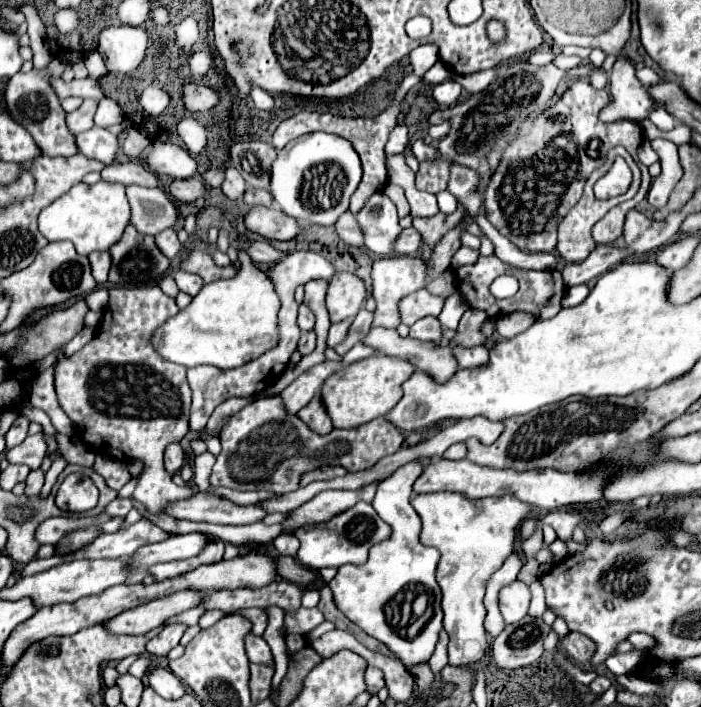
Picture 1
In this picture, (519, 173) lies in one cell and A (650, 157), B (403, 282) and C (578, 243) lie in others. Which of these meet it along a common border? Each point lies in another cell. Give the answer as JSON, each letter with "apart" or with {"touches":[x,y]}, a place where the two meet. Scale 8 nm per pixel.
{"A":{"touches":[637,150]},"B":"apart","C":{"touches":[586,181]}}

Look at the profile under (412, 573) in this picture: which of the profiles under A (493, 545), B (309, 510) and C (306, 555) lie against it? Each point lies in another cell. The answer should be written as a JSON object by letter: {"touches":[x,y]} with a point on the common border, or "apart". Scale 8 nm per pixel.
{"A":{"touches":[437,562]},"B":{"touches":[375,492]},"C":{"touches":[373,544]}}

